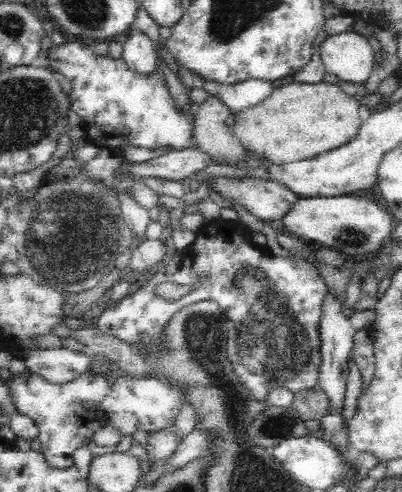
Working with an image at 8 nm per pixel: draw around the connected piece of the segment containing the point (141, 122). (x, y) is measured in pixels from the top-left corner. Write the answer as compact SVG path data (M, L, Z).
M78 42L66 43L62 47L52 47L50 60L58 68L58 72L70 78L74 84L72 91L72 107L81 117L81 124L86 130L85 138L89 143L98 148L108 148L110 150L123 152L126 145L148 148L155 150L164 146L171 146L173 149L190 149L188 143L189 125L187 117L177 114L177 111L170 101L168 90L163 85L157 73L148 79L140 79L131 71L125 68L122 59L120 61L110 61L107 57L102 57L100 61L93 59L89 53L88 46L83 46Z

